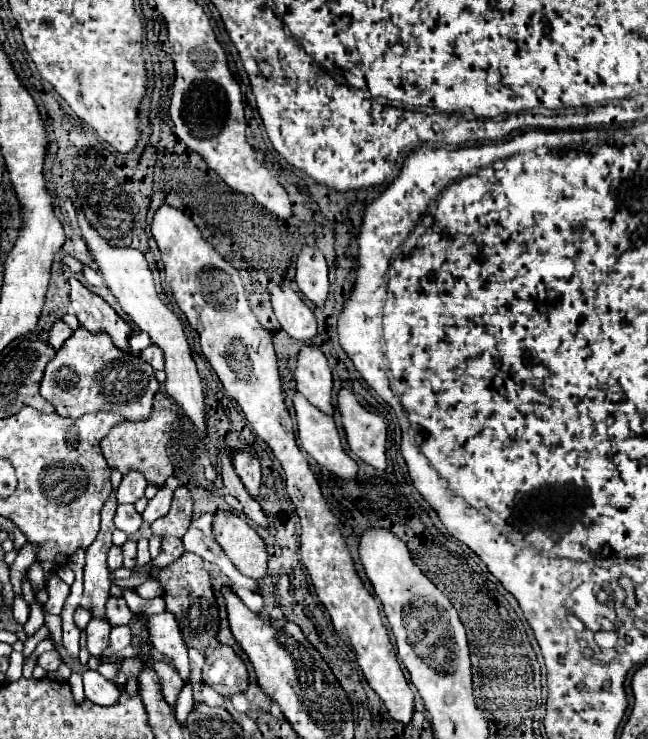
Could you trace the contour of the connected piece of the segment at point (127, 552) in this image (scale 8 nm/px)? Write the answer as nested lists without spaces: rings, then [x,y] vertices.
[[[128,539],[122,545],[122,553],[124,553],[124,567],[132,569],[136,565],[136,541],[134,539]]]

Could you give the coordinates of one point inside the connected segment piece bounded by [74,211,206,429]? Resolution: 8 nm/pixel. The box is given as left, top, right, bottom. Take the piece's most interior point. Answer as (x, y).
(125, 269)

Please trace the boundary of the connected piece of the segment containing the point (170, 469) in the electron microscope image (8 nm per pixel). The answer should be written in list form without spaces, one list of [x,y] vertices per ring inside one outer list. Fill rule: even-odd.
[[[154,409],[152,415],[148,417],[148,421],[140,421],[140,423],[126,421],[126,425],[118,425],[116,429],[112,429],[112,433],[108,433],[108,437],[104,437],[100,447],[112,469],[120,471],[122,475],[126,475],[130,471],[140,471],[146,477],[148,485],[164,487],[166,479],[170,479],[174,475],[174,465],[168,457],[168,445],[172,443],[174,431],[180,431],[180,429],[182,429],[182,421],[176,411]]]

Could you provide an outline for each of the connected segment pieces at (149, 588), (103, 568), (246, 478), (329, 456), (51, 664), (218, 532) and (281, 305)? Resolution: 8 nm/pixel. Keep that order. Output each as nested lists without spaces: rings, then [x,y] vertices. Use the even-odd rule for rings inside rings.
[[[147,580],[144,586],[136,588],[136,592],[144,599],[160,597],[160,583],[157,580]]]
[[[110,493],[108,501],[102,507],[102,525],[96,541],[86,549],[86,567],[84,567],[84,597],[82,603],[86,609],[92,611],[94,617],[104,617],[104,605],[108,601],[110,591],[110,571],[106,565],[108,551],[112,547],[112,531],[114,527],[114,513],[118,501],[116,493]]]
[[[236,453],[234,455],[234,471],[240,477],[240,481],[244,483],[246,491],[258,499],[258,491],[260,491],[260,461],[250,455],[250,453]]]
[[[298,391],[294,393],[292,403],[294,403],[294,409],[296,409],[298,437],[300,437],[302,447],[308,451],[308,455],[314,457],[322,467],[326,467],[328,471],[332,471],[338,477],[356,477],[358,475],[358,465],[356,465],[354,459],[350,459],[348,453],[344,453],[334,419],[330,415],[322,413],[318,407],[314,407],[310,401],[306,401],[306,397],[302,393],[298,393]]]
[[[52,649],[52,651],[44,653],[44,655],[40,655],[40,659],[38,659],[38,665],[44,667],[46,671],[56,671],[62,663],[64,663],[64,657],[62,657],[56,649]]]
[[[216,511],[212,529],[214,539],[220,543],[236,569],[260,581],[266,573],[268,553],[258,533],[244,519],[240,519],[240,515],[232,511]]]
[[[274,285],[268,289],[270,303],[274,315],[282,329],[296,341],[310,343],[316,335],[316,319],[310,305],[302,301],[302,297],[288,285]]]

